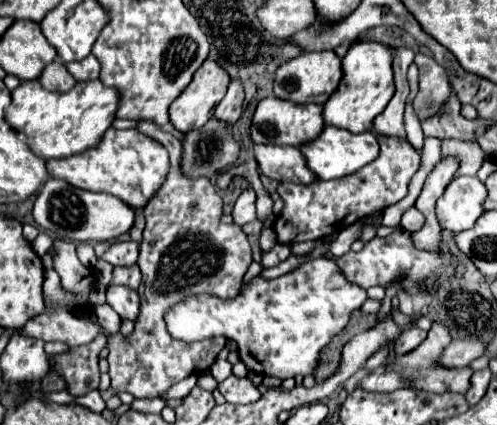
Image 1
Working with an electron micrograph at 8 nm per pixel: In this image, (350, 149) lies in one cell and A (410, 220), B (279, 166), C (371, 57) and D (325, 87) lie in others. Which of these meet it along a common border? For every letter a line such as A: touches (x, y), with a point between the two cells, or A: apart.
A: apart
B: touches (306, 164)
C: touches (347, 129)
D: apart

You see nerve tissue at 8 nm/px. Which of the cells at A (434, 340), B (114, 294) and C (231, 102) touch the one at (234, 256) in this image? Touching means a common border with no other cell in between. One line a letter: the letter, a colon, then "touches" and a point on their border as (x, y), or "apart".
A: apart
B: touches (139, 306)
C: apart

